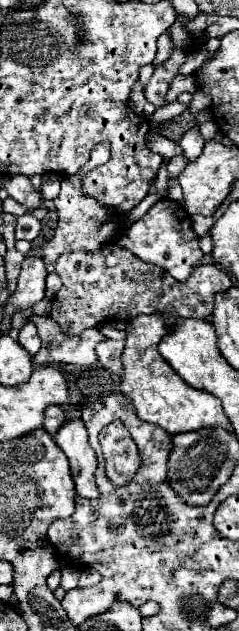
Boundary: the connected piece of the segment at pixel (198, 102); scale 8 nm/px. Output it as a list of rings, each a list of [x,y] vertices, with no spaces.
[[[200,89],[194,93],[194,99],[192,99],[192,103],[190,103],[190,109],[192,109],[192,115],[196,115],[198,111],[202,111],[202,109],[206,109],[208,107],[208,103],[210,103],[210,97],[208,95],[204,95],[204,93],[200,93]]]

